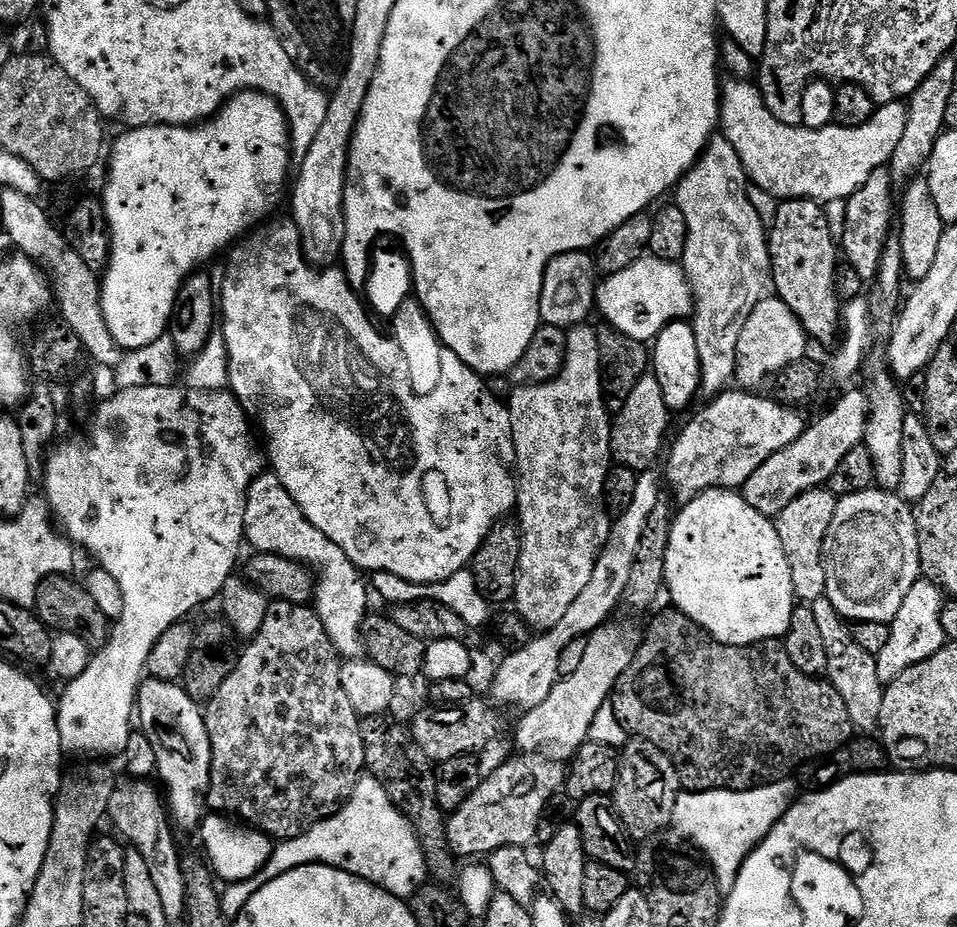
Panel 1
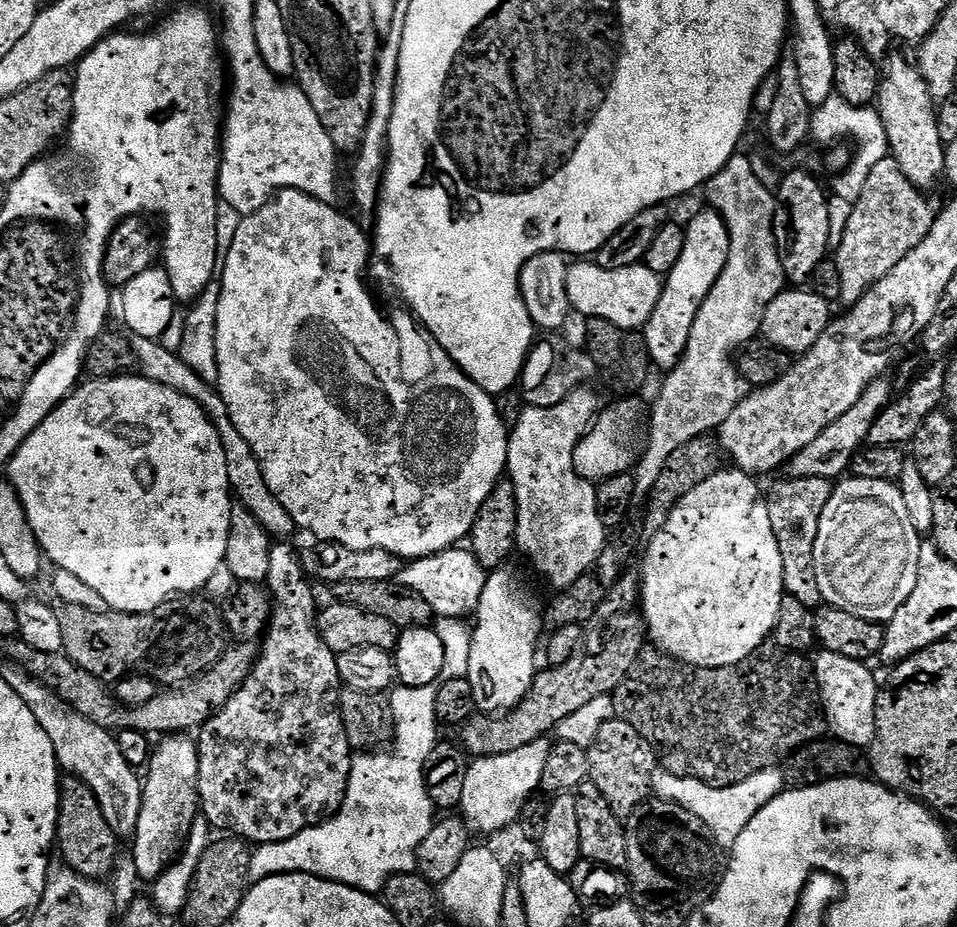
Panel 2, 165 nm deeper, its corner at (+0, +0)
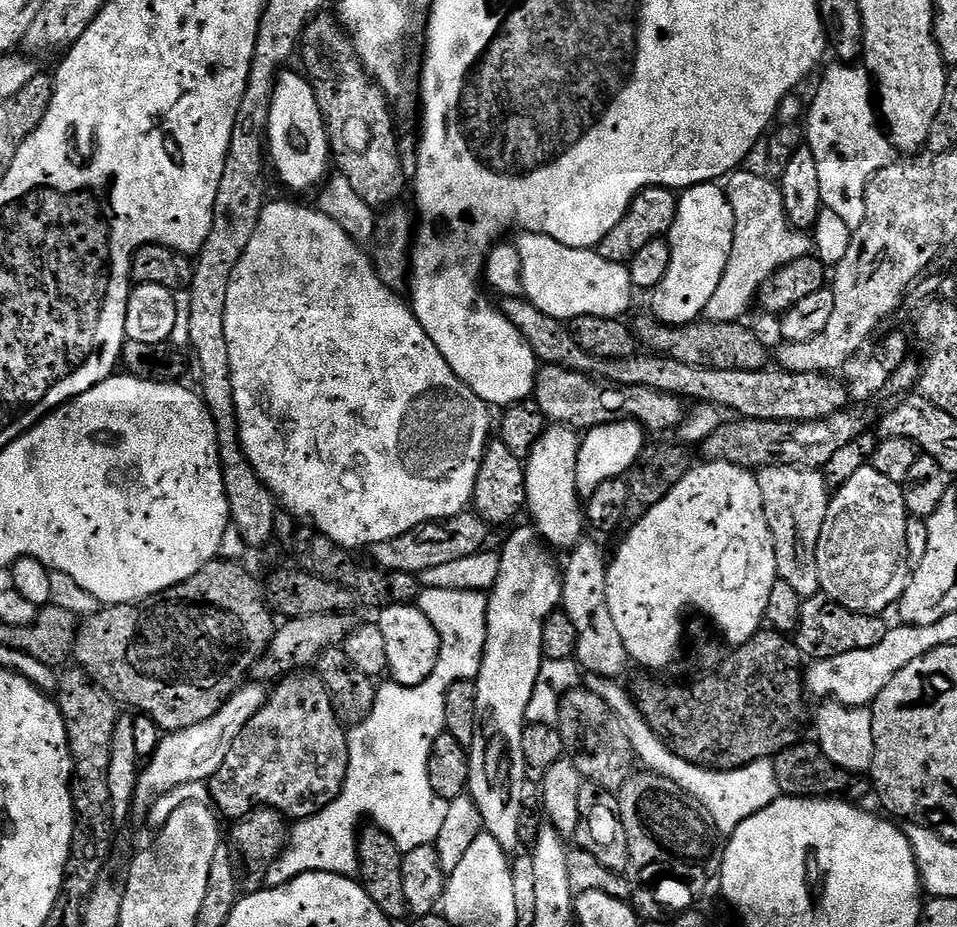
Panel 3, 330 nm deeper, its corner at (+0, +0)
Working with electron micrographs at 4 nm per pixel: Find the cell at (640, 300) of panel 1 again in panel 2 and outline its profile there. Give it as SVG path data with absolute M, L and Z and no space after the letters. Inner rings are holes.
M594 262L573 263L566 274L566 294L577 313L580 311L584 318L614 322L614 326L633 330L643 329L650 314L654 314L661 287L660 275L642 262L626 266L626 270L602 270L602 266Z

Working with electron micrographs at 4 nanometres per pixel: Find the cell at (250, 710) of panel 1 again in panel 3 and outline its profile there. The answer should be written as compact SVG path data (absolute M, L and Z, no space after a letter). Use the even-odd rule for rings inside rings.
M300 670L283 677L275 687L269 691L268 701L260 707L258 714L246 722L242 734L234 738L226 762L222 762L218 774L210 781L211 803L221 817L229 816L232 822L242 820L258 808L272 808L292 822L305 820L330 806L346 782L348 732L336 717L322 677L312 670Z

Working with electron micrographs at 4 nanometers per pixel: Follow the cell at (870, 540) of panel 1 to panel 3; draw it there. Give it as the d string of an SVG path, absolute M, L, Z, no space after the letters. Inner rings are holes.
M870 466L858 470L850 482L835 489L828 501L826 522L822 522L822 534L818 538L816 551L821 593L855 612L887 613L887 608L899 601L908 585L910 561L906 546L906 526L909 519L903 487L883 474L878 474L878 470Z

